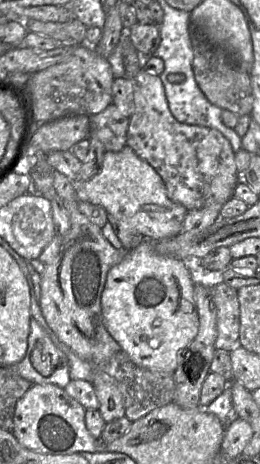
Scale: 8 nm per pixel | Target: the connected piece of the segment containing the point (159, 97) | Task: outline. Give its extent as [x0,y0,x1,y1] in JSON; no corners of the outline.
[127,69,241,211]

